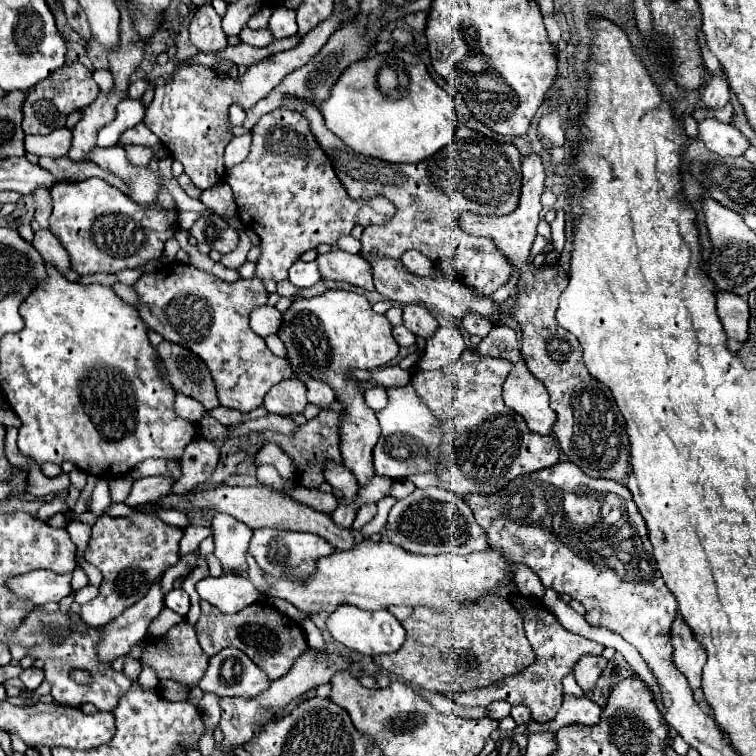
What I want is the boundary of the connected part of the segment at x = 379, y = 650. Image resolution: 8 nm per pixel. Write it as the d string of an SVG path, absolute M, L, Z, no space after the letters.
M340 605L326 621L328 631L332 633L332 637L336 641L340 641L342 645L346 645L348 649L362 653L362 655L384 655L384 653L394 653L400 649L400 645L404 643L404 629L400 625L400 621L388 613L388 611L362 611L358 607L350 607L350 605Z

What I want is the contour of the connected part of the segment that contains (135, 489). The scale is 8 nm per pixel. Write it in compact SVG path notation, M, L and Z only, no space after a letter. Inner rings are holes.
M142 477L136 479L132 485L130 495L126 497L126 505L136 507L136 505L146 505L146 503L156 503L160 499L164 499L170 489L172 489L172 479L170 477Z

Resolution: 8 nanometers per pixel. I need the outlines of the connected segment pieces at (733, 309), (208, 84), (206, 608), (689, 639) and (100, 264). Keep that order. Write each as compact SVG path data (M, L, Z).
M716 291L718 299L718 317L726 331L726 345L734 353L738 351L748 337L748 303L740 295L732 295L730 291Z
M338 7L336 13L330 15L326 21L316 25L296 49L270 55L268 59L252 65L244 75L236 79L232 75L218 77L210 67L180 63L174 71L172 81L156 87L156 95L146 111L144 123L164 143L172 159L178 159L184 165L186 175L198 189L210 189L222 183L226 177L224 147L234 139L232 123L228 123L228 107L236 103L242 109L250 109L260 99L264 99L264 95L268 95L276 85L280 85L288 73L306 65L324 47L328 37L336 31L340 17L342 7Z
M202 601L202 615L196 623L196 635L198 635L200 647L210 657L226 647L236 647L244 651L264 673L268 673L270 681L276 681L282 675L286 675L292 663L296 661L296 657L300 657L308 649L302 625L282 615L278 609L270 607L270 603L264 603L264 601L252 603L234 615L224 615L208 601Z
M676 617L676 623L672 623L672 649L676 667L680 667L680 671L686 675L690 687L698 689L702 683L706 655L700 641L692 635L692 631L688 631L688 625L684 625L684 619L680 617Z
M96 177L56 183L50 193L54 203L50 229L68 251L70 269L78 275L140 269L162 255L164 243L174 237L178 229L178 211L142 209L132 203L128 195Z

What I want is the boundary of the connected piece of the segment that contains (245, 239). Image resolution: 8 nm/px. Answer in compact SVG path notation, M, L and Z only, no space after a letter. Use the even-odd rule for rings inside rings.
M242 227L239 231L240 243L238 247L222 256L220 262L230 269L238 269L247 259L247 253L252 247L251 242L249 242L249 237L246 234L246 227Z

